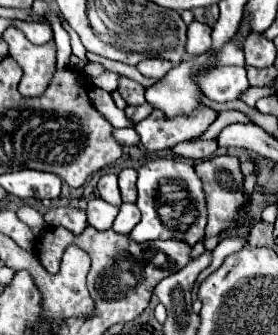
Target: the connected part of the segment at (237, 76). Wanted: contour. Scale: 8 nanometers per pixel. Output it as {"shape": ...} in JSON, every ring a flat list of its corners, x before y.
{"shape":[[216,65,206,67,194,75,194,83,200,91,210,97,212,101,234,101,240,97,242,91,248,89,246,69,244,67,224,67]]}

